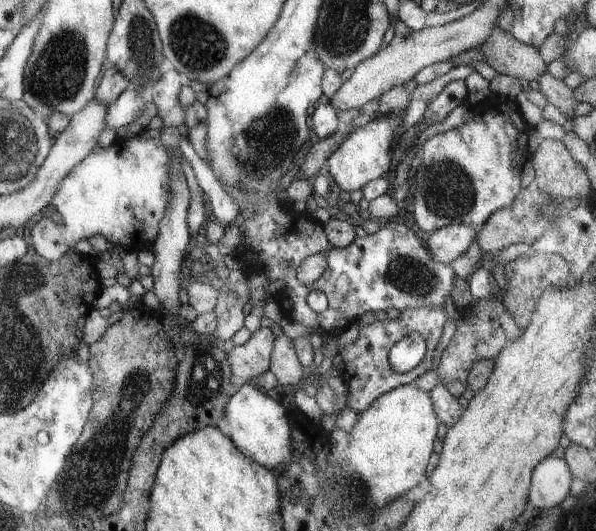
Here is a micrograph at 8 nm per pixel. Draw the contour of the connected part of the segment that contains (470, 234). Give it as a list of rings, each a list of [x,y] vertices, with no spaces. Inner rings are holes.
[[[464,223],[445,225],[428,236],[427,249],[434,261],[447,265],[466,253],[470,243],[476,239],[476,232],[477,230]]]

